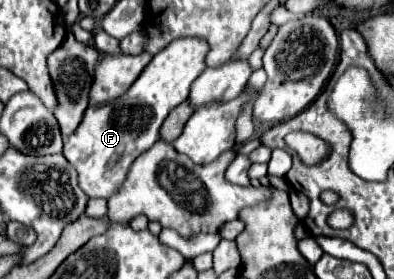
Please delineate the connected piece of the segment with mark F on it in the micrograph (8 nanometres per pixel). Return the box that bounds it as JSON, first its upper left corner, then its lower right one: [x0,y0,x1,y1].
[63,39,209,199]

